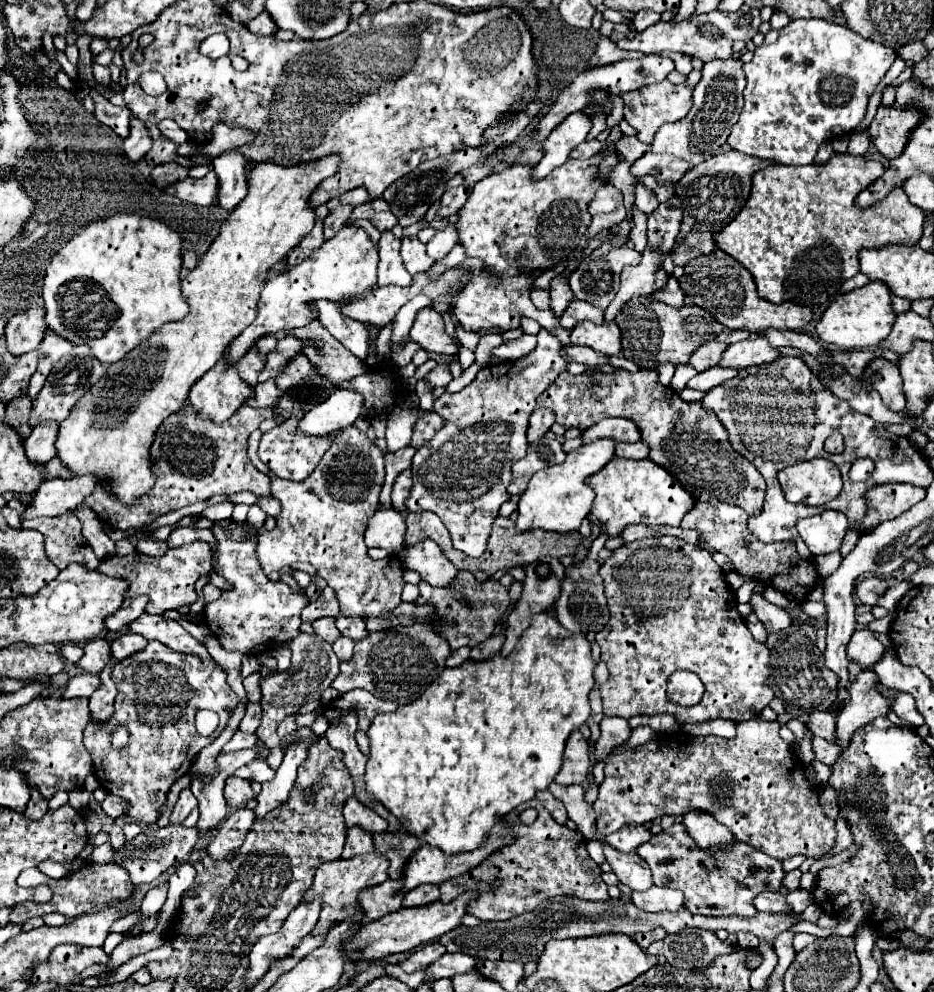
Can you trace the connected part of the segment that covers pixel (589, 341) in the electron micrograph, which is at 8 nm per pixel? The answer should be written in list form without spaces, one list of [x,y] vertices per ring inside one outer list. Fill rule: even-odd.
[[[581,321],[571,331],[573,345],[585,345],[603,355],[621,353],[621,331],[615,321],[605,325],[595,325],[591,321]]]

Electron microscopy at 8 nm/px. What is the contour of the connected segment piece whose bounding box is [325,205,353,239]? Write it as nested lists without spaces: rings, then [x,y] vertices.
[[[347,205],[347,207],[339,207],[337,211],[333,211],[325,217],[325,239],[331,239],[347,223],[347,219],[351,217],[351,211],[353,211],[353,207]]]

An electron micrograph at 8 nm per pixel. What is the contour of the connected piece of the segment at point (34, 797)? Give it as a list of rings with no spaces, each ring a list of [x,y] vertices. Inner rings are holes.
[[[31,787],[31,799],[29,799],[29,803],[27,803],[27,809],[25,809],[25,815],[29,817],[29,819],[41,819],[45,813],[47,813],[47,799],[39,793],[39,789],[35,789],[35,787]]]

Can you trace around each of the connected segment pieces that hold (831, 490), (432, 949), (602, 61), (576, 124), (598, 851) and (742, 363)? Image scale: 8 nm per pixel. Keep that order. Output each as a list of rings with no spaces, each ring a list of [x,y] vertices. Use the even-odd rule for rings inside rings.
[[[811,459],[785,467],[777,474],[777,479],[791,503],[821,507],[841,493],[841,473],[827,459]]]
[[[429,943],[417,951],[413,951],[405,961],[399,963],[399,967],[405,973],[413,973],[413,971],[421,971],[423,967],[431,965],[435,959],[439,959],[445,953],[445,949],[439,943]]]
[[[601,37],[599,47],[597,47],[597,51],[595,51],[595,59],[591,59],[591,65],[589,65],[589,67],[609,65],[609,63],[615,63],[615,61],[621,61],[621,59],[639,59],[639,57],[643,57],[643,53],[619,49],[611,39]]]
[[[573,113],[569,115],[559,127],[555,127],[549,137],[545,139],[545,157],[537,163],[535,177],[547,177],[555,167],[563,165],[569,159],[571,149],[585,141],[591,129],[591,117],[587,113]]]
[[[593,840],[587,842],[586,848],[591,859],[593,859],[598,865],[605,862],[606,859],[603,853],[603,846],[599,841]]]
[[[745,339],[739,343],[733,343],[727,347],[727,351],[723,353],[719,367],[727,367],[727,369],[745,369],[751,365],[761,365],[761,363],[769,363],[773,359],[781,357],[781,353],[771,347],[767,343],[767,339]]]

